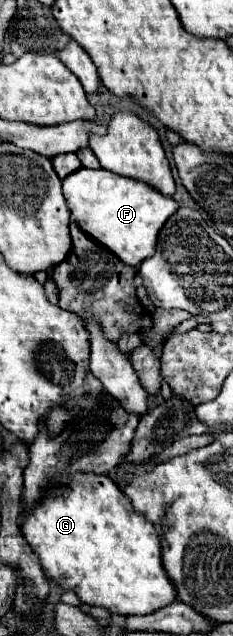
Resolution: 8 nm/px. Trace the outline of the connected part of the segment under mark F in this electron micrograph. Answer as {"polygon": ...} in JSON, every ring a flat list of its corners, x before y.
{"polygon":[[81,167,79,171,67,175,63,179,63,195,79,227,83,227,83,231,87,231,107,249,115,251,123,263,133,267,155,253,159,229,179,209,179,203,173,197,159,193,143,181,117,175,103,167]]}

